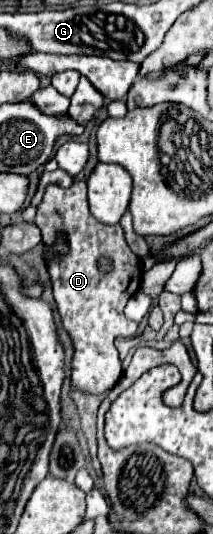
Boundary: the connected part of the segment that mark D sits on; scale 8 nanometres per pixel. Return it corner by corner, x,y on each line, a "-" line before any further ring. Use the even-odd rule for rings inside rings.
73,182
69,188
49,184
41,204
37,206
35,224
43,232
43,242
53,242
57,230
65,230
69,234
69,258
57,266
57,272
49,268
49,274
53,280
53,294
63,328
73,342
71,388
85,394
105,394
121,378
121,360
113,342
117,336
131,338
137,330
137,322
127,320
123,308
141,284
139,256
133,254
127,246
121,226
97,224
89,212
85,182
-
99,228
107,228
105,238
99,238
-
101,256
111,260
111,270
103,272
99,268

